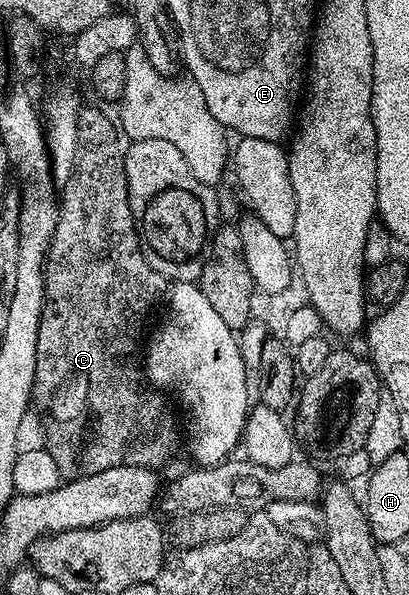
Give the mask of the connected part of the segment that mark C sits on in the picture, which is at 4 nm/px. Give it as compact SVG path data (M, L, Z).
M82 107L79 111L78 118L76 119L76 151L75 151L75 165L74 170L71 173L71 177L68 179L66 185L61 186L60 196L58 197L58 222L56 223L56 231L52 235L50 240L50 249L46 253L46 302L42 306L42 318L38 324L38 338L36 339L36 375L34 376L34 392L32 394L32 405L36 410L46 416L46 423L44 421L44 430L46 432L46 444L45 448L48 449L56 461L56 466L59 467L61 476L66 479L73 479L76 477L87 477L88 475L96 475L96 471L108 471L108 467L120 467L121 465L131 465L132 467L144 467L145 469L151 467L159 467L174 453L174 448L178 445L178 437L180 441L180 425L174 422L174 413L170 410L170 405L165 401L167 398L163 396L161 392L151 391L148 388L148 382L144 376L143 366L140 364L140 345L138 349L138 332L142 329L142 314L149 311L154 304L158 301L158 296L163 296L164 290L167 288L168 282L165 277L162 277L157 271L152 268L146 261L146 256L142 254L140 248L140 234L137 225L134 223L134 217L130 213L130 196L128 195L128 179L126 178L126 172L124 171L124 149L120 144L118 146L118 137L120 138L119 130L110 122L110 117L102 109L88 109L88 107Z

